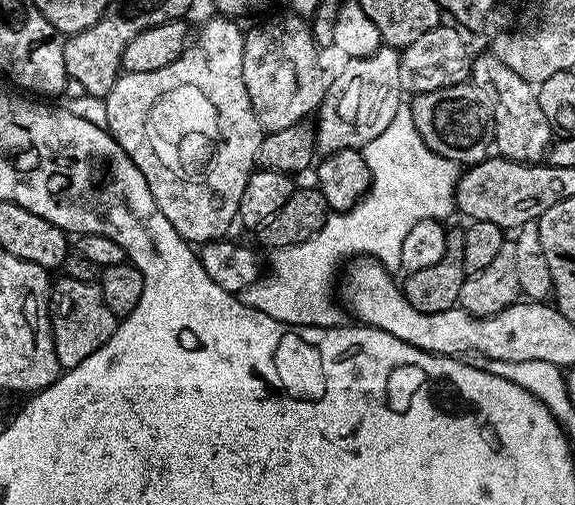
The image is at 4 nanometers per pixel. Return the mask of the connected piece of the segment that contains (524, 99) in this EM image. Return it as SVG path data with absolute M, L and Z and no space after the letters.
M486 52L473 59L472 82L486 95L494 112L494 141L497 153L513 162L538 164L545 159L550 148L552 131L548 116L540 109L537 89L526 82L512 68L500 64L493 52Z

